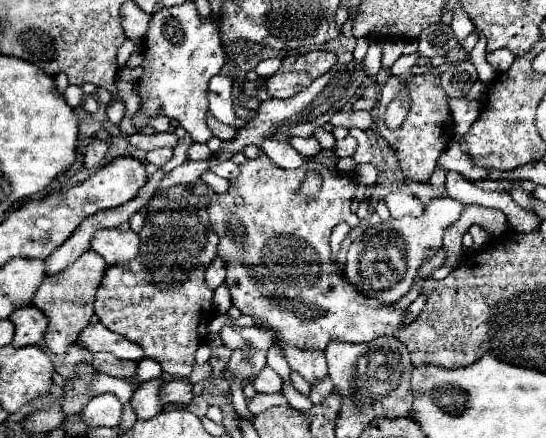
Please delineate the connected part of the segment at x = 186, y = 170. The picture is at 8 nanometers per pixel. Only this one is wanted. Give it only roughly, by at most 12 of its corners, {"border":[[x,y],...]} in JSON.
{"border":[[187,160],[165,174],[159,192],[173,184],[191,184],[209,170],[207,160]]}

